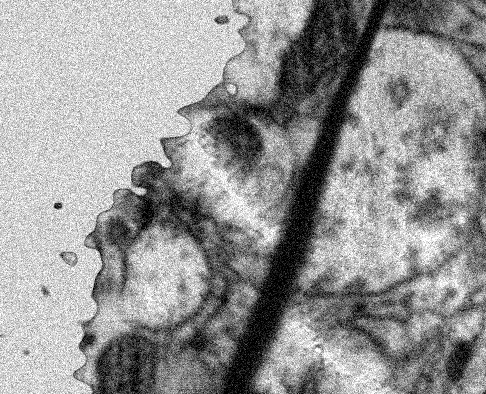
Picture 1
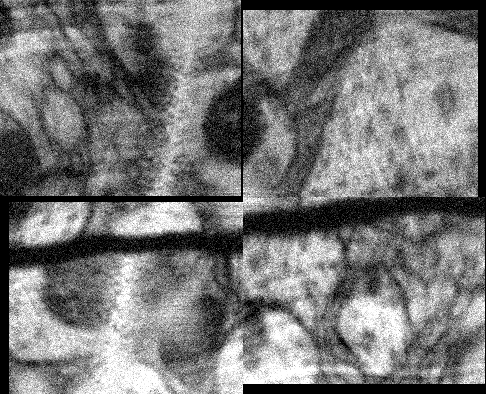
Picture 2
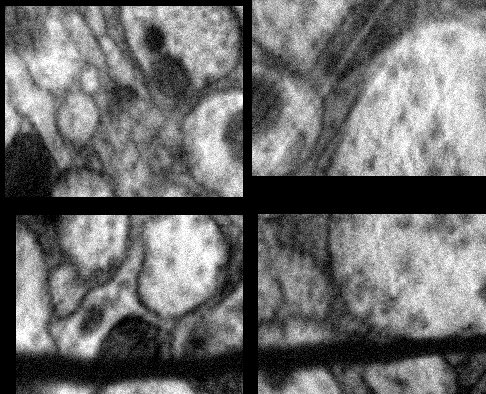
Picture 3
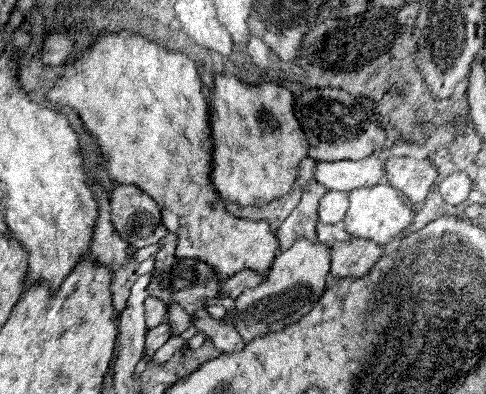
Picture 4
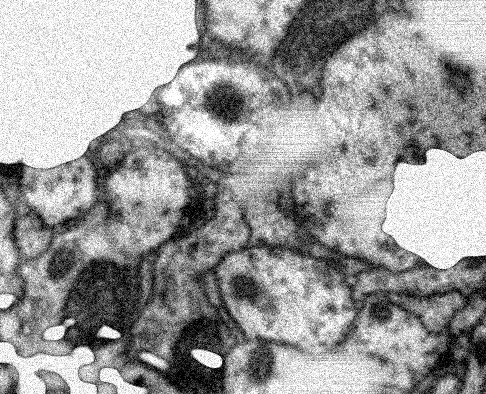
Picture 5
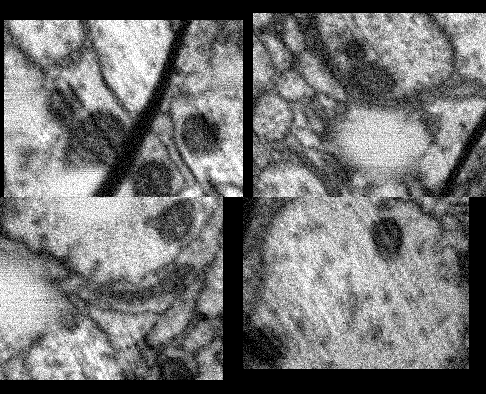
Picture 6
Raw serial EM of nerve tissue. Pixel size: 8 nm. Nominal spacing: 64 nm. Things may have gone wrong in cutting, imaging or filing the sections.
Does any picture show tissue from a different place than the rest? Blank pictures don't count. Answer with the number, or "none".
4

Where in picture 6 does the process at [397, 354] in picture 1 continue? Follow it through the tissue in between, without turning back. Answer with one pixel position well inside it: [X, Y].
[123, 331]

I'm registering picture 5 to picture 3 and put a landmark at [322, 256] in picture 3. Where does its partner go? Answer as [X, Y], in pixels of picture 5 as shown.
[286, 202]

